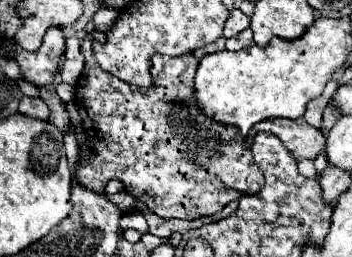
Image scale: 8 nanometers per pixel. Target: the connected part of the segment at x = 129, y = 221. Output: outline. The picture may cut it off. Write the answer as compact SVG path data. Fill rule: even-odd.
M138 211L124 215L120 225L122 225L122 229L124 229L124 227L134 227L134 229L138 229L138 231L142 231L142 233L146 233L146 231L148 231L148 223L146 223L144 215L142 215L142 213L138 213Z

